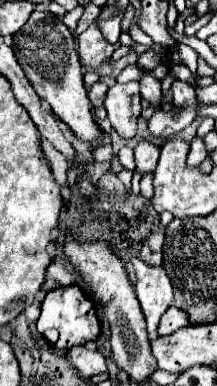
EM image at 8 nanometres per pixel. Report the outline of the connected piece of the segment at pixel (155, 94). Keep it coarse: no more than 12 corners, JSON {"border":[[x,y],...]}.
{"border":[[144,67],[142,71],[142,97],[152,105],[158,105],[162,91],[160,81],[152,79]]}

